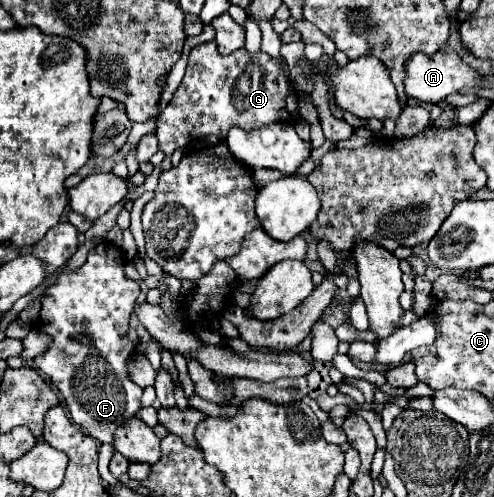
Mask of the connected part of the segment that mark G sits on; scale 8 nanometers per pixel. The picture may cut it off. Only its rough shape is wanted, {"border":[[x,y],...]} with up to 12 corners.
{"border":[[214,40],[190,52],[154,132],[170,158],[224,140],[296,122],[280,60]]}

